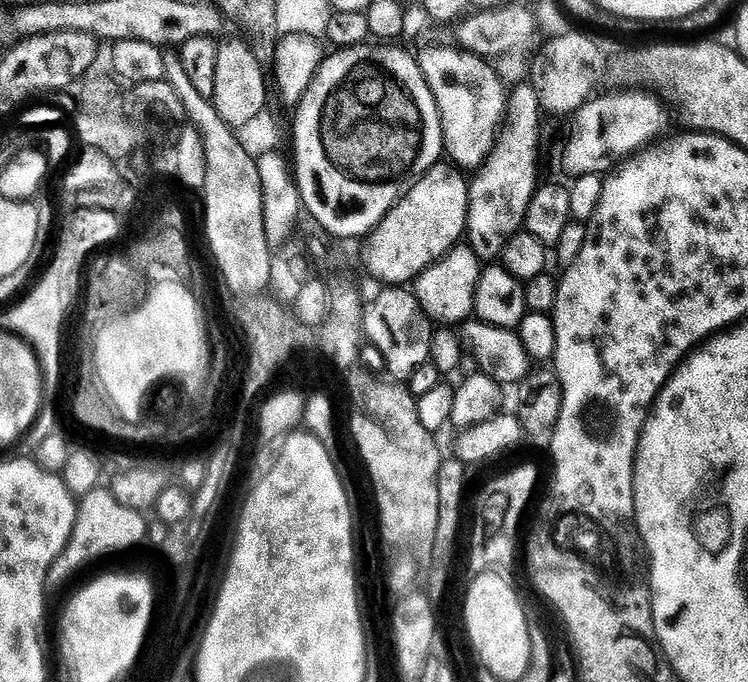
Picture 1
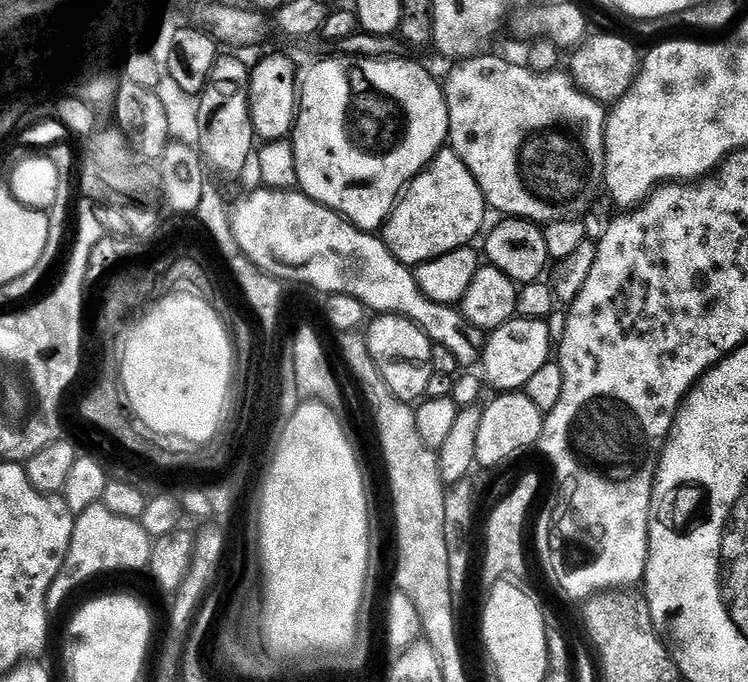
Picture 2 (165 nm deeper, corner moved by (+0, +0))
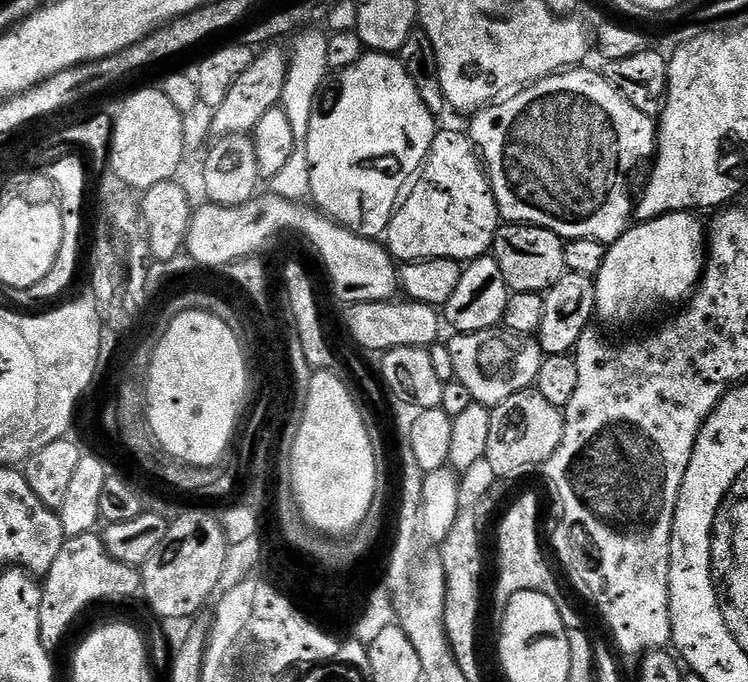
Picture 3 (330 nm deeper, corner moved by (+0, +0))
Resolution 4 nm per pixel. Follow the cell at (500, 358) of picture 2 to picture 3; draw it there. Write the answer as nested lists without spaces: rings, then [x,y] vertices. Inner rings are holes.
[[[507,330],[486,332],[462,332],[447,341],[450,362],[454,362],[455,380],[470,389],[473,401],[493,410],[519,391],[535,385],[538,366],[542,366],[545,352],[540,343],[531,336],[519,336]]]

